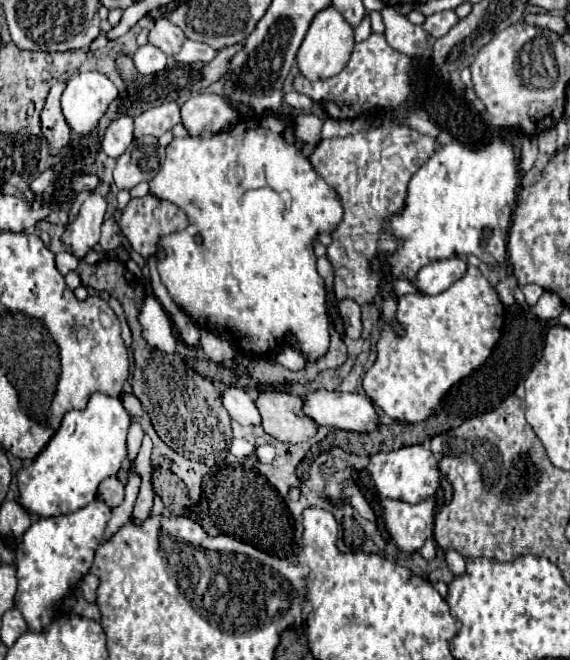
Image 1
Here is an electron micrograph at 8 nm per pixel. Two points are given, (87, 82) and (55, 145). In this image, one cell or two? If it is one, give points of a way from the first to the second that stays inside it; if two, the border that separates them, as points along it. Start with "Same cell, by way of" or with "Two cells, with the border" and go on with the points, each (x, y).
Two cells, with the border (66, 83), (64, 92), (61, 96), (61, 110), (64, 114), (64, 117), (66, 118), (66, 123), (68, 123), (68, 127), (70, 127), (72, 133)

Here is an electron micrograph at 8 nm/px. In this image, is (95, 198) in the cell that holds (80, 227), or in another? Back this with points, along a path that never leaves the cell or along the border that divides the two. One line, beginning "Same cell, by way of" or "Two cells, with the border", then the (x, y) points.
Same cell, by way of (87, 213)

